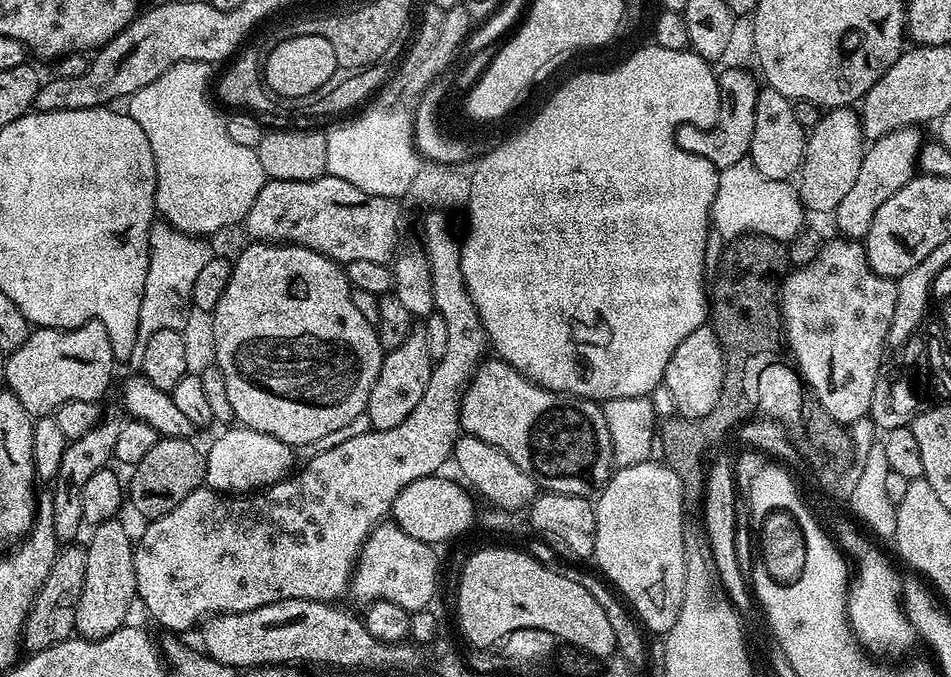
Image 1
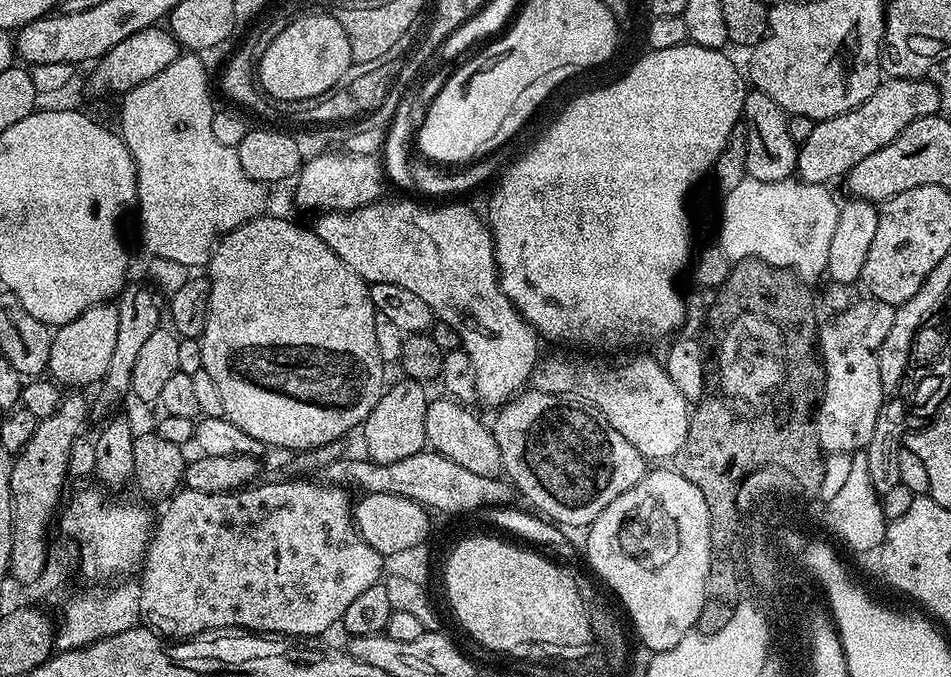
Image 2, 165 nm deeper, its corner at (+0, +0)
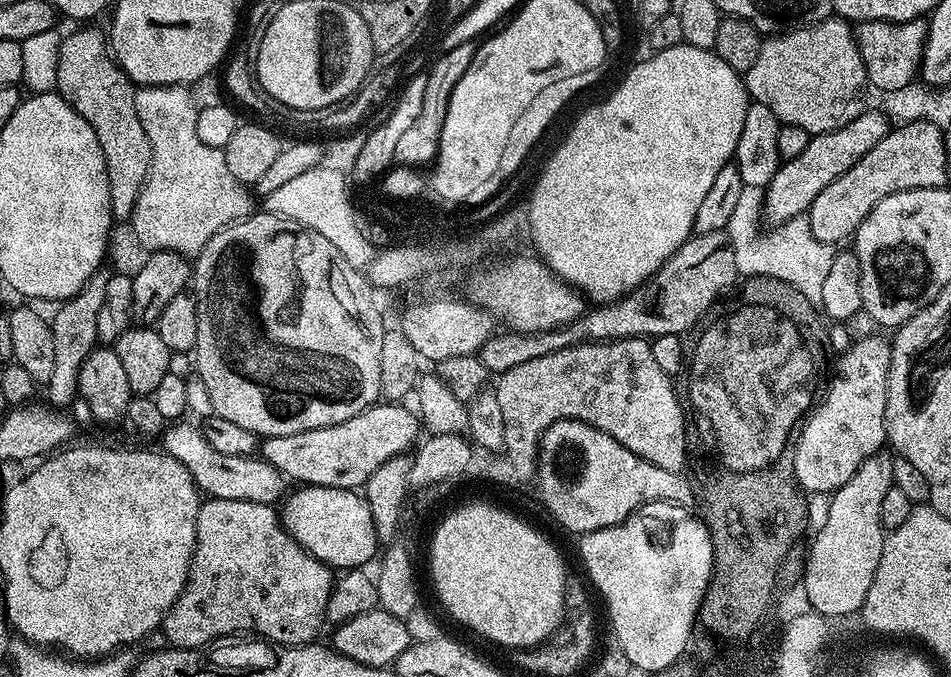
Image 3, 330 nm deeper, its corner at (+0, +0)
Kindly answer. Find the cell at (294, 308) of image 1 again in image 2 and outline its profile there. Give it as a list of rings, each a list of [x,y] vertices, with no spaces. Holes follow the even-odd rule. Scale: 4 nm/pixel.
[[[265,214],[256,217],[255,220],[238,226],[232,232],[220,237],[217,245],[212,250],[212,258],[206,265],[206,279],[210,282],[210,310],[206,314],[206,330],[198,338],[200,344],[199,367],[214,378],[218,385],[218,394],[222,394],[222,406],[224,416],[234,426],[246,430],[258,438],[265,446],[272,444],[276,448],[292,448],[291,450],[307,450],[320,448],[335,440],[347,437],[351,428],[359,429],[364,419],[374,410],[374,406],[380,400],[381,392],[385,391],[384,371],[386,365],[383,358],[378,354],[378,342],[374,342],[374,318],[377,310],[368,293],[369,285],[311,227],[303,228],[292,220],[283,220],[280,216]]]

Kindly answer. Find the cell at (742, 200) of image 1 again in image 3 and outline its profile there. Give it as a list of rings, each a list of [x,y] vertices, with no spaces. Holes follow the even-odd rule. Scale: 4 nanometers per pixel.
[[[744,186],[733,211],[733,217],[725,228],[731,249],[734,250],[737,273],[744,278],[756,276],[778,278],[805,294],[817,310],[821,309],[823,283],[826,282],[836,253],[835,245],[819,242],[810,230],[807,217],[804,216],[796,216],[786,223],[777,225],[770,230],[772,232],[760,236],[763,204],[763,189]]]

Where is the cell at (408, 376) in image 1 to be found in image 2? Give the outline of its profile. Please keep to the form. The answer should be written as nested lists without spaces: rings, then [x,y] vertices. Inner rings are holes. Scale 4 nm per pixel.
[[[400,378],[396,385],[381,392],[380,400],[370,410],[364,419],[364,448],[367,459],[374,464],[390,464],[402,462],[402,458],[410,458],[410,454],[425,451],[426,438],[426,410],[430,403],[430,396],[424,393],[425,385],[419,380]]]

